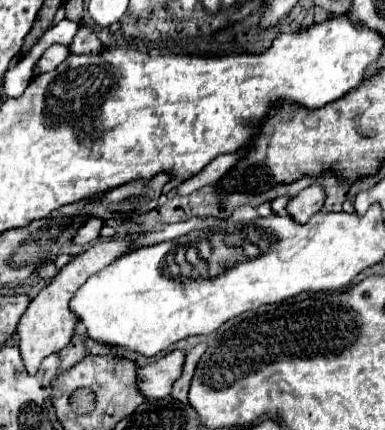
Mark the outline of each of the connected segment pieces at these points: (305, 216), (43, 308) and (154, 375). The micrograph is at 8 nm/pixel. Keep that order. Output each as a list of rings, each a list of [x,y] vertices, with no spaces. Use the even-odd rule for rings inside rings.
[[[311,185],[307,189],[303,189],[299,195],[295,195],[289,203],[287,203],[287,213],[289,217],[293,217],[297,223],[305,223],[309,221],[317,211],[321,211],[325,201],[325,193],[323,187],[319,185]]]
[[[127,235],[123,239],[109,239],[109,241],[95,241],[91,243],[83,253],[75,255],[41,291],[35,299],[29,301],[29,307],[25,309],[21,321],[17,323],[17,347],[21,351],[21,359],[25,365],[25,371],[29,375],[35,375],[41,361],[51,355],[51,353],[59,353],[69,339],[73,337],[73,329],[79,323],[77,317],[69,311],[69,299],[73,297],[73,293],[81,287],[81,283],[85,283],[91,275],[95,275],[97,271],[101,271],[105,265],[109,265],[111,261],[115,261],[117,257],[127,253],[127,245],[133,239],[133,235]]]
[[[171,351],[161,359],[137,371],[137,389],[147,399],[163,399],[171,393],[171,385],[179,379],[185,361],[185,351]]]

